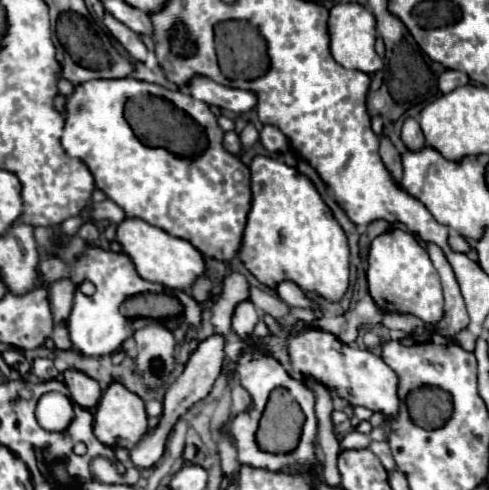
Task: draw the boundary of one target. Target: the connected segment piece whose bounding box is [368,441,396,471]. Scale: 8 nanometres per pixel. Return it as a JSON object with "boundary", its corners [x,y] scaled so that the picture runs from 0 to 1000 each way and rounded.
{"boundary":[[[761,900],[753,916],[781,941],[781,949],[785,949],[793,961],[802,961],[802,957],[810,953],[810,949],[806,949],[806,933],[802,933],[798,912],[793,912],[793,900]]]}

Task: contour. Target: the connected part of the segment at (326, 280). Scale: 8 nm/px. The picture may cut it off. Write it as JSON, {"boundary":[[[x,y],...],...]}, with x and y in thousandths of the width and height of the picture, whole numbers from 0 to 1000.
{"boundary":[[[524,316],[511,333],[511,386],[515,422],[495,480],[495,504],[487,512],[499,545],[544,586],[564,590],[577,573],[605,578],[618,594],[638,594],[679,614],[695,614],[712,590],[712,496],[699,463],[683,447],[671,418],[650,398],[638,369],[609,353],[581,329]]]}

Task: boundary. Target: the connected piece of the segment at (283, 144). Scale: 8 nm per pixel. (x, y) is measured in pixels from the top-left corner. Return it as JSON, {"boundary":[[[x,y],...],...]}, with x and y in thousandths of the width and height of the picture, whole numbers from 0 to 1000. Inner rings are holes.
{"boundary":[[[540,255],[540,263],[532,267],[532,292],[556,312],[589,308],[589,288],[585,288],[581,271],[560,255]]]}

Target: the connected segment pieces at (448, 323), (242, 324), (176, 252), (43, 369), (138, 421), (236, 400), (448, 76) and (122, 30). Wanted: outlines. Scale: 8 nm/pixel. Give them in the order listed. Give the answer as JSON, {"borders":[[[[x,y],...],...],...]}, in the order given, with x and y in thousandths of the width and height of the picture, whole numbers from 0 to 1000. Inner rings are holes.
{"borders":[[[[875,500],[875,516],[879,516],[879,529],[883,529],[896,561],[900,561],[908,614],[912,614],[908,651],[892,663],[892,671],[896,671],[896,680],[912,680],[912,688],[928,688],[937,676],[953,671],[961,659],[953,627],[949,627],[949,610],[945,610],[941,586],[933,578],[928,553],[924,553],[920,537],[912,533],[904,508],[896,508],[892,500]]],[[[499,614],[479,631],[474,643],[474,676],[491,688],[503,692],[507,684],[515,684],[519,663],[532,655],[532,643],[524,635],[524,627],[515,622],[515,614]]],[[[254,447],[241,455],[237,492],[270,529],[282,561],[299,573],[327,578],[344,590],[380,590],[393,586],[397,569],[417,557],[417,524],[409,512],[401,512],[384,492],[352,484],[335,467],[323,467],[290,447]]],[[[74,733],[65,741],[65,761],[86,778],[102,778],[102,773],[115,773],[123,765],[119,753],[110,749],[106,733]]],[[[229,778],[192,835],[192,888],[221,912],[270,916],[303,884],[303,851],[282,806],[262,798],[245,778]]],[[[479,778],[474,782],[474,847],[503,835],[503,827],[511,827],[511,806],[487,778]]],[[[908,145],[900,157],[896,157],[896,182],[904,190],[920,190],[924,182],[933,182],[937,173],[953,173],[961,161],[953,149],[945,145]]],[[[217,27],[217,35],[213,35],[213,51],[217,51],[217,59],[229,67],[229,76],[233,76],[278,124],[286,124],[286,129],[299,124],[303,100],[294,96],[294,88],[290,88],[290,80],[282,76],[282,67],[274,67],[274,63],[262,59],[258,51],[249,51],[245,43],[233,43],[233,35],[225,35],[221,27]]]]}

